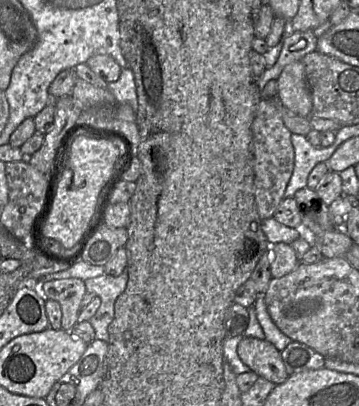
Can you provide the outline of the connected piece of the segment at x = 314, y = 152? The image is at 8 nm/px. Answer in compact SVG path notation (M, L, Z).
M292 134L291 142L294 149L294 168L284 192L284 196L289 198L293 198L296 191L307 186L307 178L313 167L320 162L327 162L335 147L314 147L305 135L299 134Z

